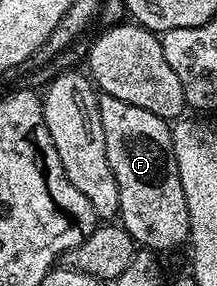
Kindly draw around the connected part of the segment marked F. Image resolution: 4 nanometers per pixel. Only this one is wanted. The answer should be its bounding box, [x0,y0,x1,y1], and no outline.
[98,94,190,254]

